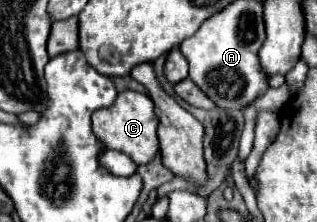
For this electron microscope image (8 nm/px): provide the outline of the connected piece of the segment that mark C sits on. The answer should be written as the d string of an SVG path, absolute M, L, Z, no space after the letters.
M133 90L121 92L109 108L101 108L93 112L93 132L103 142L103 146L127 154L137 166L149 164L159 152L157 126L159 126L159 118L155 116L151 98L147 94Z

